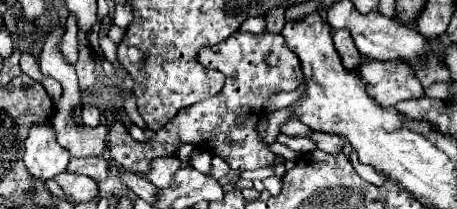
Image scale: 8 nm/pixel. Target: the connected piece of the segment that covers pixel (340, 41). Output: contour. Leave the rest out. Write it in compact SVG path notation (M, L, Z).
M332 29L330 33L332 33L334 47L336 47L336 51L338 51L338 55L340 55L344 67L346 67L348 71L358 69L360 63L362 63L362 55L360 55L360 51L356 49L356 45L354 45L350 33L348 33L346 29Z

